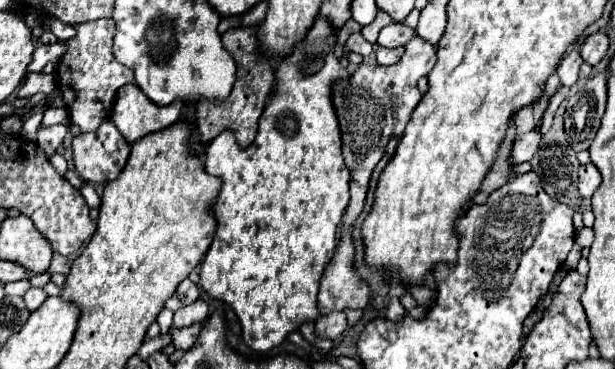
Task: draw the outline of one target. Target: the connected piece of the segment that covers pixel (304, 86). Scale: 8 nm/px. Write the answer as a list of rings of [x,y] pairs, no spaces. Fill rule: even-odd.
[[[318,16],[308,36],[278,64],[276,90],[264,108],[256,140],[242,150],[232,132],[222,132],[206,150],[204,168],[208,174],[222,180],[222,188],[212,202],[212,214],[218,226],[202,262],[200,284],[214,300],[222,300],[234,308],[242,326],[242,338],[256,352],[270,352],[280,346],[290,332],[298,330],[304,322],[316,320],[320,314],[316,302],[318,284],[334,254],[336,228],[350,198],[350,174],[342,160],[340,128],[334,108],[330,108],[330,84],[334,84],[336,78],[346,78],[348,72],[340,66],[334,54],[334,44],[336,32]],[[320,54],[326,54],[322,70],[308,76],[302,74],[302,64]]]

